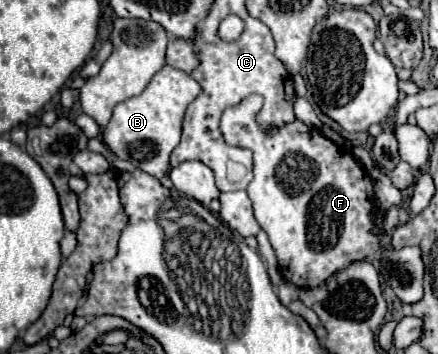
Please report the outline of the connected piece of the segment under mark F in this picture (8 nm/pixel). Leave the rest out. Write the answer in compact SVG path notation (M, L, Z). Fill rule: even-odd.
M251 95L239 107L229 107L221 117L221 133L231 145L253 149L255 177L247 187L247 195L253 201L255 219L267 233L279 263L281 275L293 285L307 289L319 287L335 271L347 267L353 261L371 261L373 251L379 249L381 235L373 235L373 183L363 167L357 165L349 149L327 139L319 129L307 127L301 121L287 123L277 135L265 135L255 123L255 111L259 111L263 99Z

